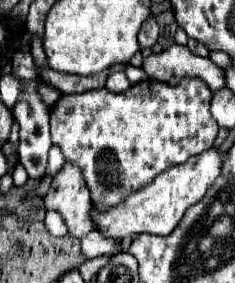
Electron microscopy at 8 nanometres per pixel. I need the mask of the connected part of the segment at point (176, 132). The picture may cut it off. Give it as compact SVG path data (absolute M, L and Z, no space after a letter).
M145 78L125 92L111 92L107 88L89 90L83 94L63 94L51 110L51 136L53 144L61 148L67 162L83 170L85 182L91 190L91 200L97 208L107 210L127 198L133 190L151 182L159 172L183 164L187 158L197 156L213 146L219 132L217 122L209 114L211 92L199 78L181 78L177 86Z

